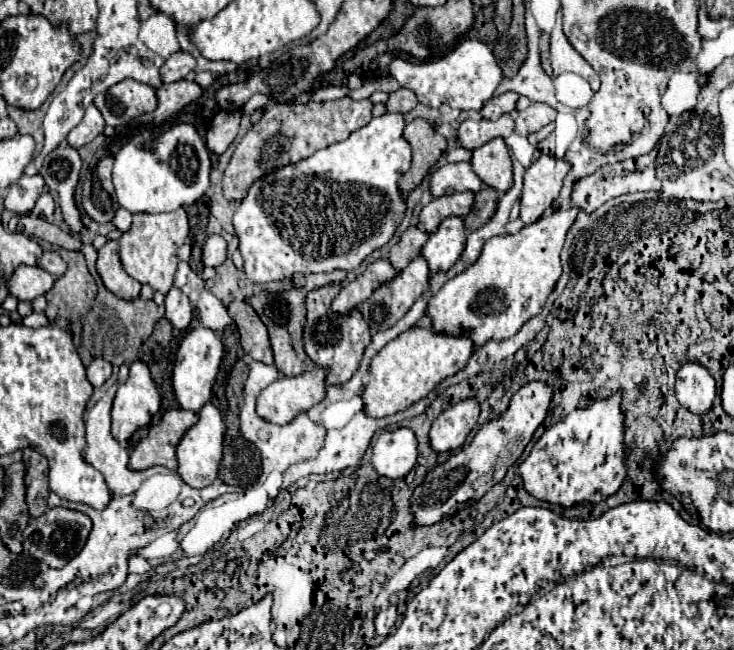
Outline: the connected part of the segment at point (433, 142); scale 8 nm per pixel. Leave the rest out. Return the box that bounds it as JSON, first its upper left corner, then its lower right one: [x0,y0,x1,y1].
[400,119,446,193]

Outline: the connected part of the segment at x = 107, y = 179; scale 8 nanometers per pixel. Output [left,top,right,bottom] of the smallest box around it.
[96,155,114,197]

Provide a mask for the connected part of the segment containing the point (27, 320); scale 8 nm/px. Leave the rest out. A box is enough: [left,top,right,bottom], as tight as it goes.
[22,313,50,327]

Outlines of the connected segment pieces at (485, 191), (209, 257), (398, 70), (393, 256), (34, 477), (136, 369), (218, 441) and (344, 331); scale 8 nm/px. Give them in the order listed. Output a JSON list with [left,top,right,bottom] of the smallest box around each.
[[464,185,498,231],[202,235,226,267],[390,39,504,111],[390,227,428,271],[24,449,48,517],[112,361,160,443],[176,403,226,489],[304,283,370,385]]

